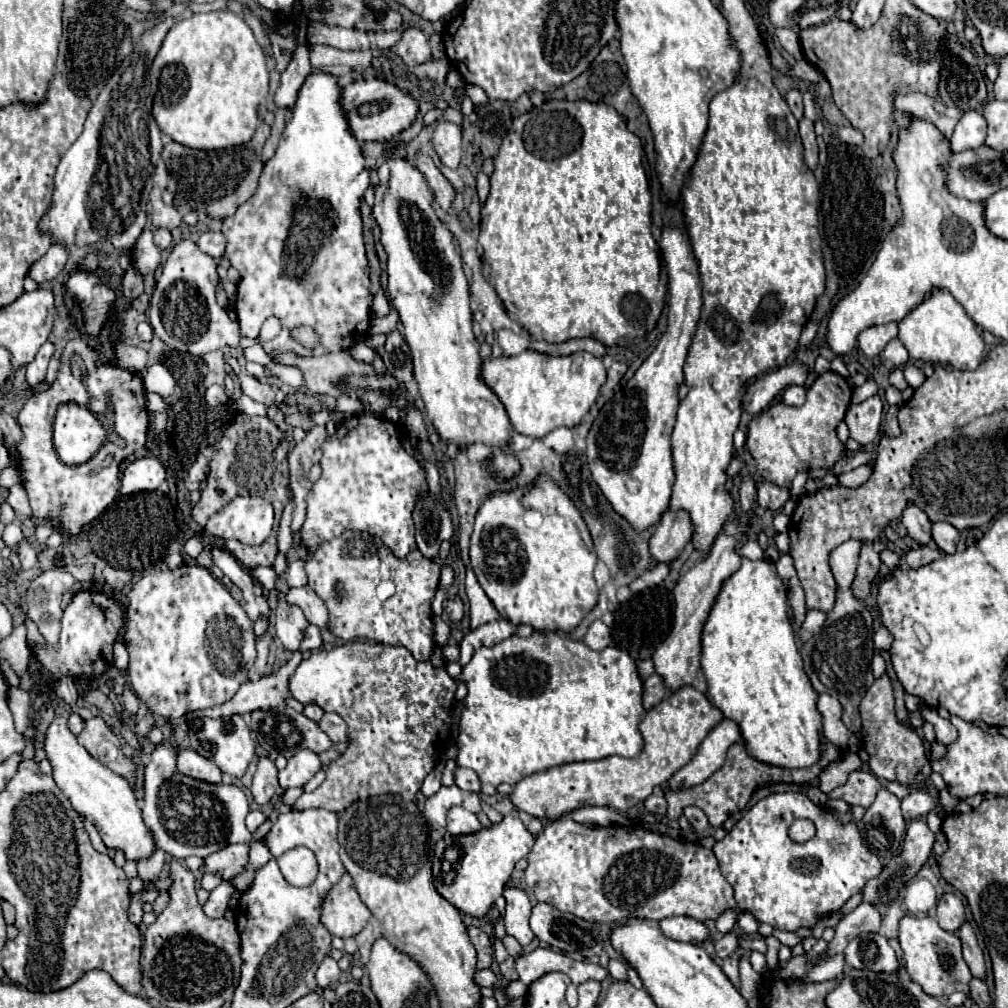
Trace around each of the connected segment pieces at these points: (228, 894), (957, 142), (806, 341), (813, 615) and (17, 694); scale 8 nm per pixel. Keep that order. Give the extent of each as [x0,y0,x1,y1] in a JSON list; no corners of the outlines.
[[204,880,236,918],[950,110,986,152],[798,321,818,346],[798,610,826,640],[8,688,30,734]]

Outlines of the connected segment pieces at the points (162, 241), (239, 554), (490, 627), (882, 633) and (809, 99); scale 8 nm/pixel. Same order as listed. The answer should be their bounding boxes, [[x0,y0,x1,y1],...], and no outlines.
[[154,228,172,250],[224,506,284,570],[460,618,516,666],[874,626,892,650],[802,90,819,123]]

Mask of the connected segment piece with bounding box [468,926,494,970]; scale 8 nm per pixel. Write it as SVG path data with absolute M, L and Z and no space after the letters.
M470 926L470 928L468 928L468 936L470 936L470 942L474 944L476 954L478 954L478 964L476 964L476 966L478 966L480 970L482 970L482 968L490 968L494 950L492 950L492 942L490 942L490 938L486 936L486 932L482 932L482 930L476 928L476 926Z

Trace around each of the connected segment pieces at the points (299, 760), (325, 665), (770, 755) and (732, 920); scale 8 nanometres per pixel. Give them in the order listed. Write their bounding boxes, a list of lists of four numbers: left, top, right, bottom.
[[278,750,322,788],[290,642,456,812],[700,558,822,768],[716,908,740,934]]

